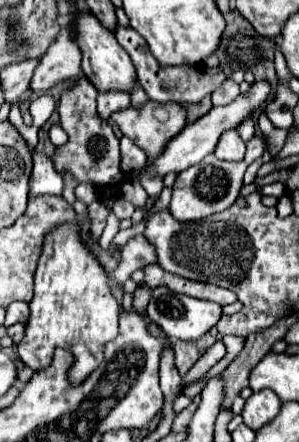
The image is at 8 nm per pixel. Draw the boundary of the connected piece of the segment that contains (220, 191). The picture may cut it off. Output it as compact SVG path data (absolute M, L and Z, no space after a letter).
M254 137L246 143L246 157L238 163L230 163L230 161L218 161L216 155L206 155L198 165L182 171L174 185L172 185L172 201L170 201L170 213L178 219L178 221L198 221L204 219L212 213L224 211L228 209L236 199L238 193L242 189L242 177L246 167L256 161L258 157L262 157L262 153L266 151L266 141L262 137Z

